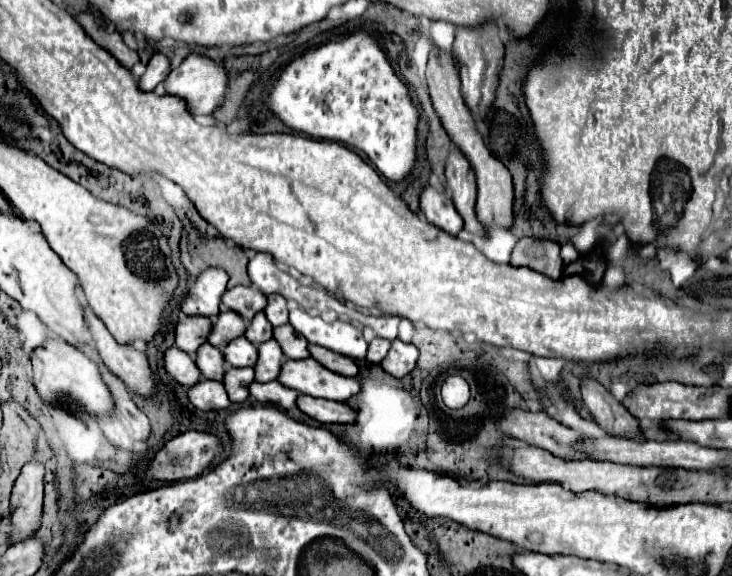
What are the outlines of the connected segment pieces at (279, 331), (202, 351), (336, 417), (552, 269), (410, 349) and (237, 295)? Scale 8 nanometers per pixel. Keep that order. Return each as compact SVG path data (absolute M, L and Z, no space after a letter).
M284 324L284 326L274 328L274 338L280 344L280 348L282 348L282 352L284 352L286 358L302 360L304 356L310 356L308 348L306 348L308 342L290 324Z
M204 342L196 350L196 366L202 372L202 376L208 380L222 380L224 370L226 370L226 362L224 362L222 352L208 342Z
M300 394L296 400L296 406L308 414L310 418L326 424L352 424L352 408L348 408L344 402L324 400L324 398L312 398L306 394Z
M520 238L512 250L512 266L530 266L536 272L558 280L562 276L564 262L560 258L560 244L540 238Z
M392 340L392 348L380 366L394 378L402 378L414 370L418 360L418 348L414 344L406 344L402 340Z
M234 286L224 292L222 304L238 312L244 320L252 320L252 316L266 306L266 296L254 286Z

